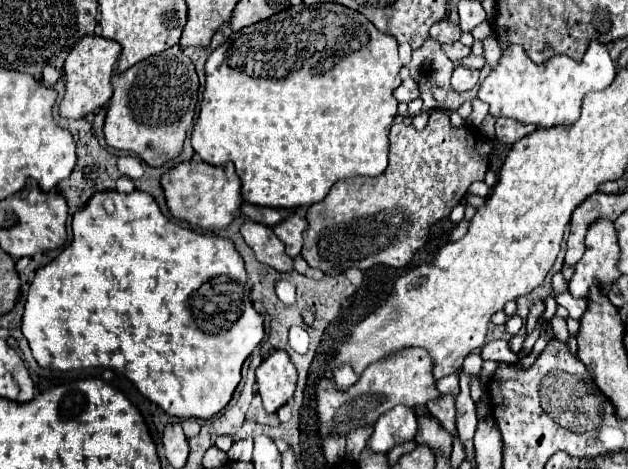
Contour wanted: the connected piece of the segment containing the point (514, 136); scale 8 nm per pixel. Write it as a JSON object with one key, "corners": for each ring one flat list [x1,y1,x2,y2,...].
{"corners":[[497,119,497,123,495,123,497,139,501,143,509,143,509,145,517,143,519,139,527,137,533,131,535,131,533,125,523,125,523,123,515,121,515,119]]}

